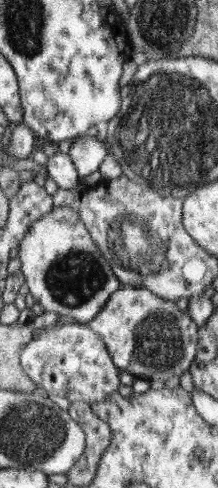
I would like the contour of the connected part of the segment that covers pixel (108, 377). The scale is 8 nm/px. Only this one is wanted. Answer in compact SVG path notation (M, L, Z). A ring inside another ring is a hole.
M69 322L45 329L23 351L23 368L37 386L48 393L64 396L71 403L96 403L119 388L119 370L109 358L101 336L87 323Z

